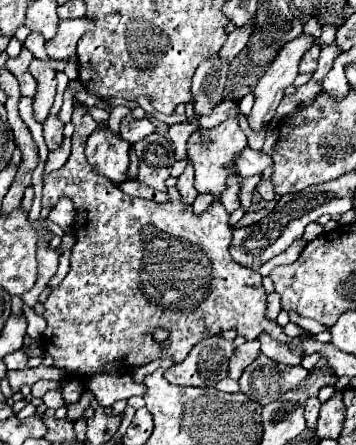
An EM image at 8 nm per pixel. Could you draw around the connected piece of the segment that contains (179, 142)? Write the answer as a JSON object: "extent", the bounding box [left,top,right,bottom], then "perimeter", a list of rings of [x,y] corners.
{"extent":[168,100,196,160],"perimeter":[[[190,100],[186,104],[186,120],[182,124],[170,126],[170,130],[168,130],[168,138],[174,144],[174,156],[176,156],[176,160],[184,160],[186,158],[186,142],[190,138],[190,132],[196,128],[194,126],[196,124],[196,118],[192,118],[194,116],[192,106],[194,106],[194,100]]]}

